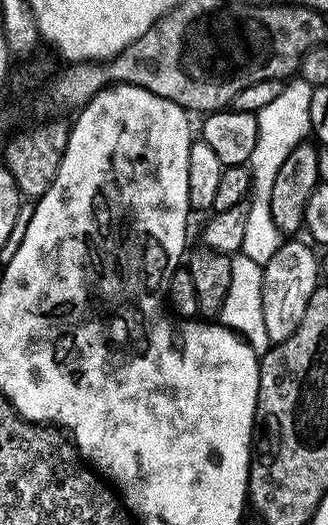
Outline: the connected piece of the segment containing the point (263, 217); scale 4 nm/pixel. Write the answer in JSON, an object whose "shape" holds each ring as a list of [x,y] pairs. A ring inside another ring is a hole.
{"shape":[[[293,78],[285,82],[282,93],[278,93],[278,97],[274,97],[274,101],[270,101],[270,105],[266,105],[266,109],[262,109],[256,115],[258,142],[248,162],[252,174],[252,190],[245,208],[247,217],[243,226],[240,253],[252,261],[257,261],[260,266],[267,264],[284,242],[284,236],[275,225],[270,212],[271,188],[274,186],[275,174],[290,155],[290,150],[309,138],[312,130],[310,125],[312,88],[305,79]]]}

